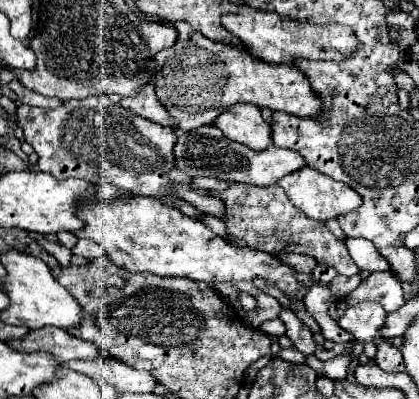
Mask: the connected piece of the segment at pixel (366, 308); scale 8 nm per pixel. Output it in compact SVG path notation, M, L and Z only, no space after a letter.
M365 301L355 307L349 307L339 319L339 327L349 331L355 341L377 345L383 337L379 335L385 321L385 309L379 303Z

